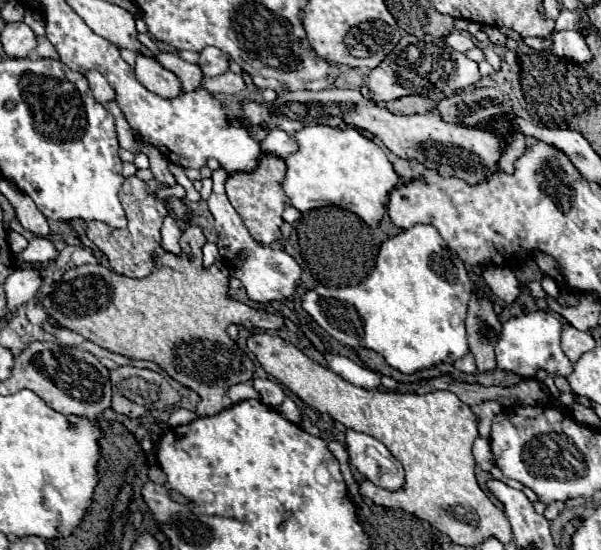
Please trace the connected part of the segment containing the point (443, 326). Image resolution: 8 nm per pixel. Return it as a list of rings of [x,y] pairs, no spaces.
[[[418,224],[380,246],[376,266],[366,280],[346,288],[316,286],[304,296],[302,308],[342,346],[348,346],[352,350],[370,348],[382,354],[392,368],[404,374],[414,374],[418,370],[434,368],[442,362],[454,364],[458,358],[468,354],[464,318],[470,290],[472,282],[468,278],[464,262],[444,244],[434,226]]]

